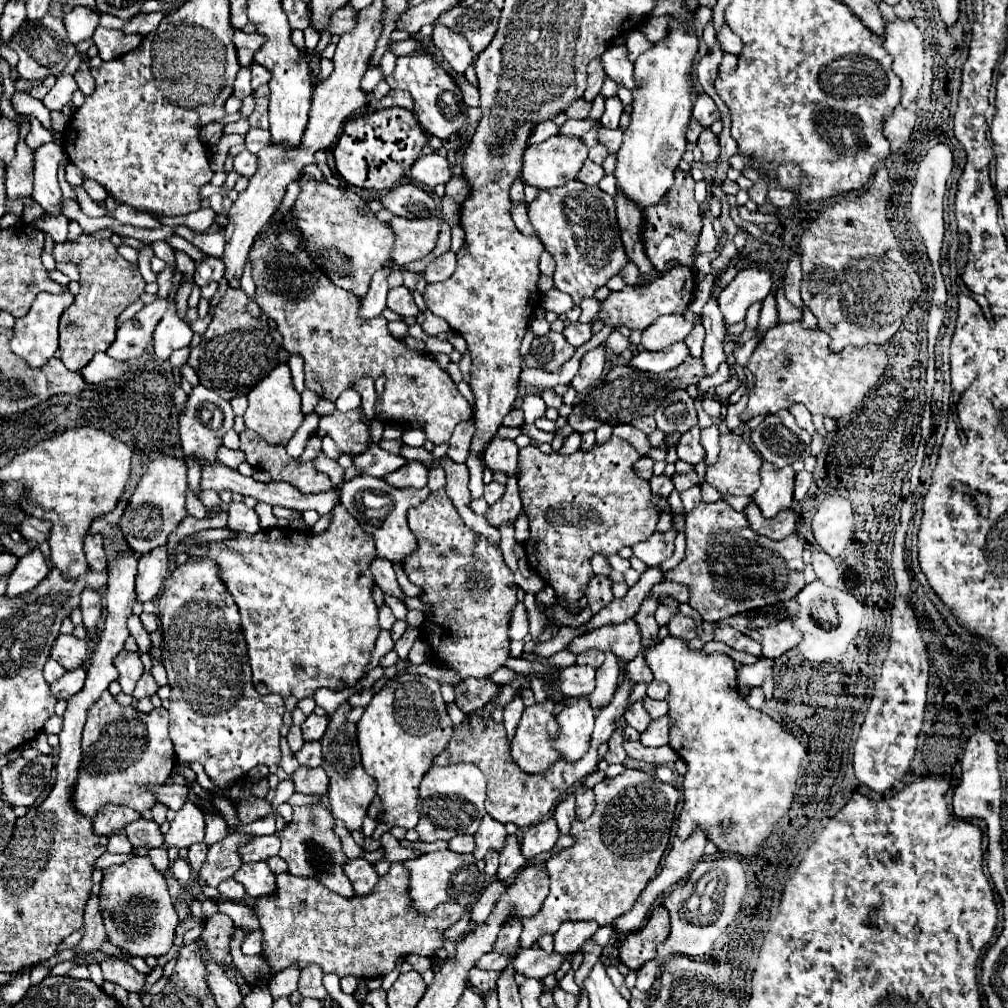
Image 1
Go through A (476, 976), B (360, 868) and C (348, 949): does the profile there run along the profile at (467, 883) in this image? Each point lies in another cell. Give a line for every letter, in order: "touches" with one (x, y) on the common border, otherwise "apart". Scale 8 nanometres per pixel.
A: apart
B: apart
C: touches (412, 900)

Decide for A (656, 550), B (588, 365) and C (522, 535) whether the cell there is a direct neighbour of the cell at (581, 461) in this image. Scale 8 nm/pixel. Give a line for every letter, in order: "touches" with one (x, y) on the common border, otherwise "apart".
A: touches (644, 540)
B: apart
C: touches (529, 525)

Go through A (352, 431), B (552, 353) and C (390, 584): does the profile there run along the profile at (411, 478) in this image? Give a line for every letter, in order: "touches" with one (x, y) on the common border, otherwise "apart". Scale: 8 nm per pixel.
A: apart
B: apart
C: apart

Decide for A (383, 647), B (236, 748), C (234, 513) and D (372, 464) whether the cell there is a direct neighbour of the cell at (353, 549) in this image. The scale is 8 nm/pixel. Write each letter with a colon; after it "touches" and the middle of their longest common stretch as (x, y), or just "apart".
A: touches (373, 649)
B: touches (241, 630)
C: touches (249, 532)
D: apart

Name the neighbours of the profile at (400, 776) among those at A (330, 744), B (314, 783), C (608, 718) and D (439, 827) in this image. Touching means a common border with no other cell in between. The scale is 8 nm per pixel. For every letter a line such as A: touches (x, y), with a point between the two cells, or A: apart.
A: touches (361, 760)
B: apart
C: touches (444, 748)
D: touches (417, 797)

